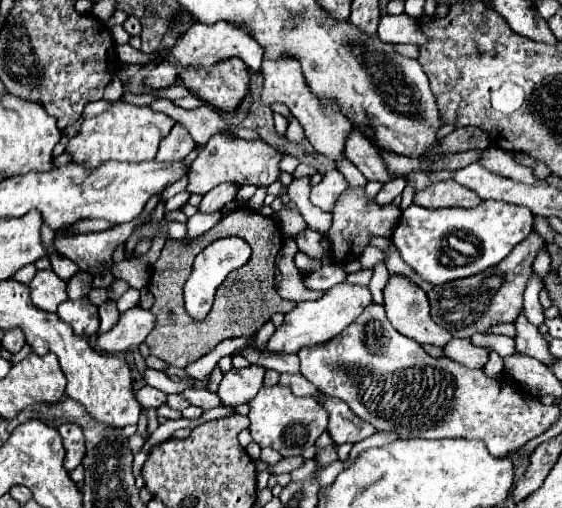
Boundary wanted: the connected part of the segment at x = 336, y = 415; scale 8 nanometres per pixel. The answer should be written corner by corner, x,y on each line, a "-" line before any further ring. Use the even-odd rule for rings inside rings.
319,394
317,402
329,412
329,428
327,430
337,446
345,444
345,442
355,444
355,442
361,442
375,434
375,428
369,422
357,418
349,410
349,406
343,404
343,400

